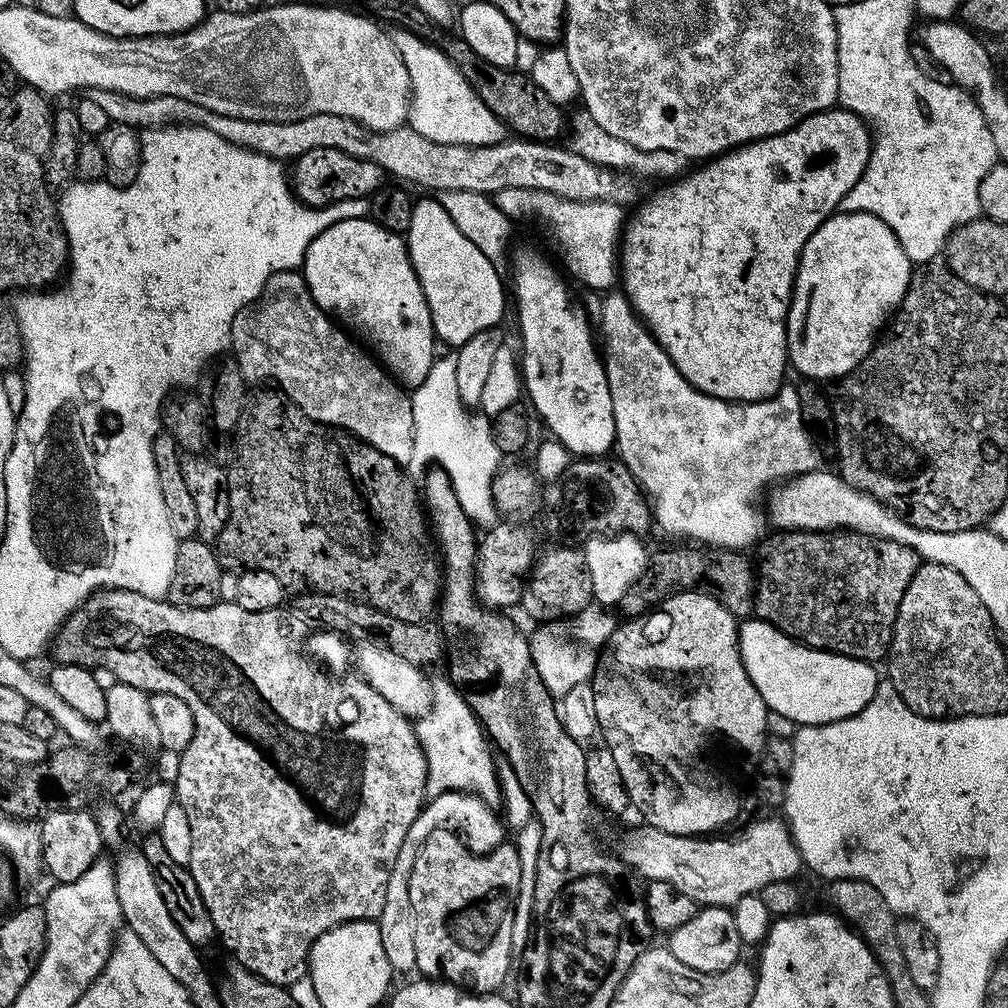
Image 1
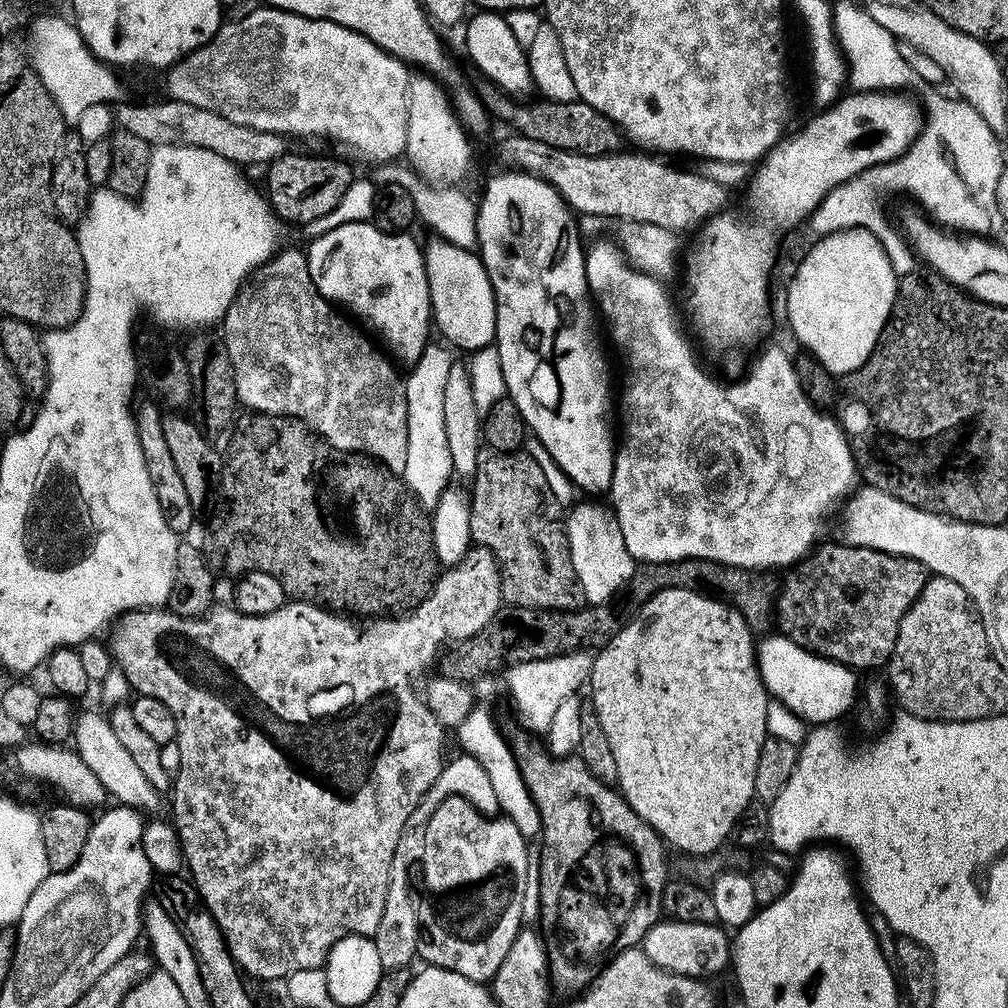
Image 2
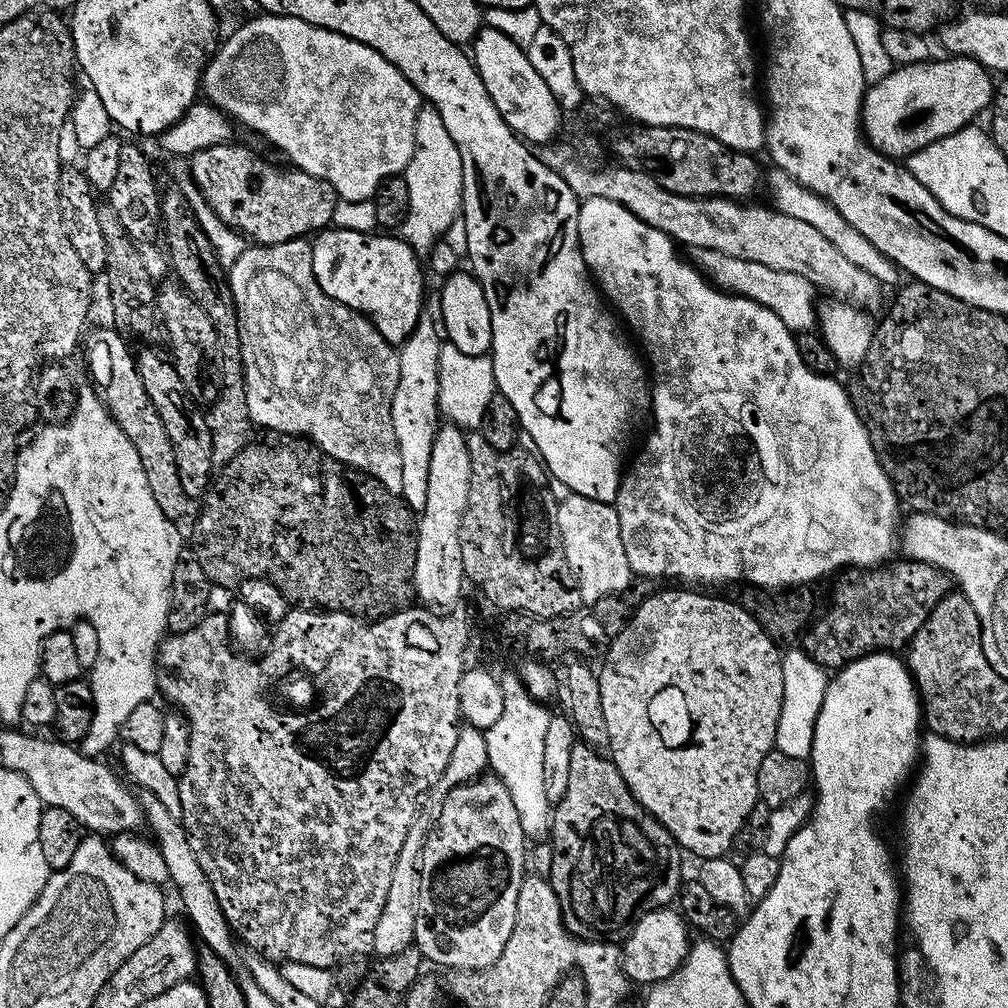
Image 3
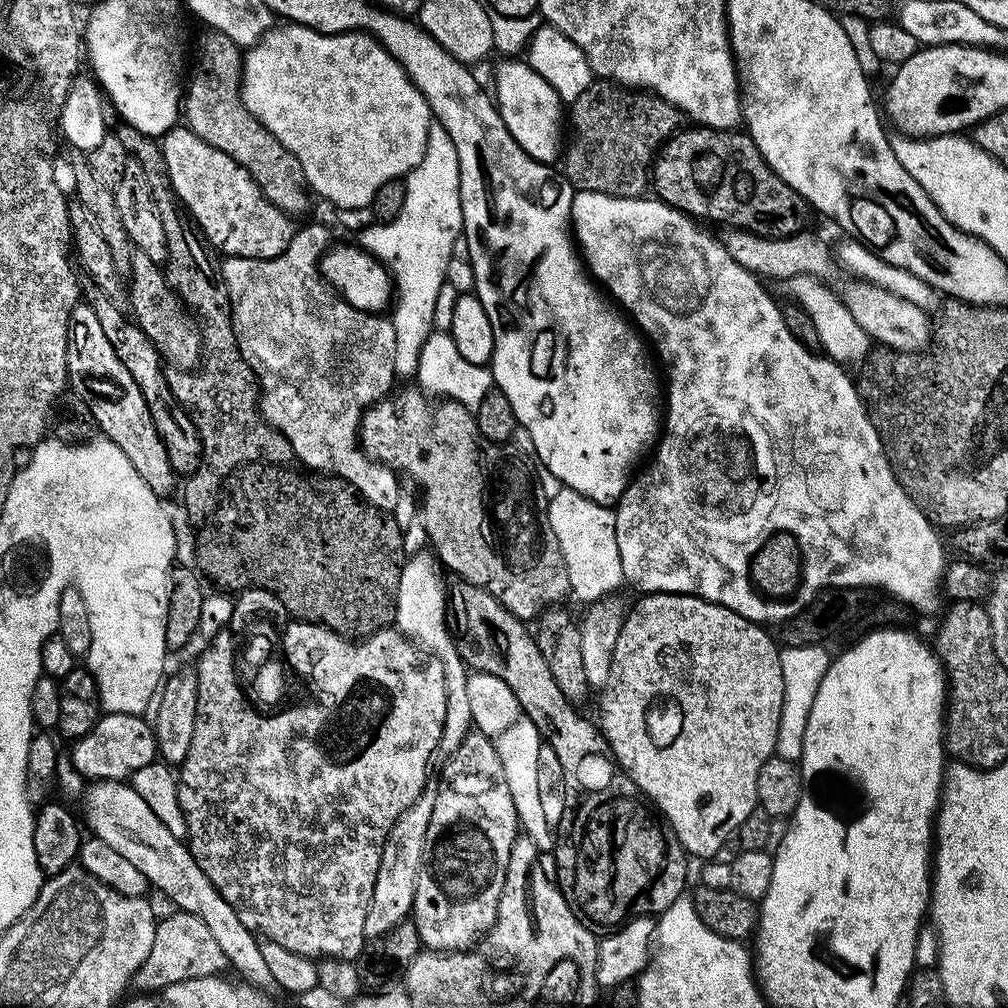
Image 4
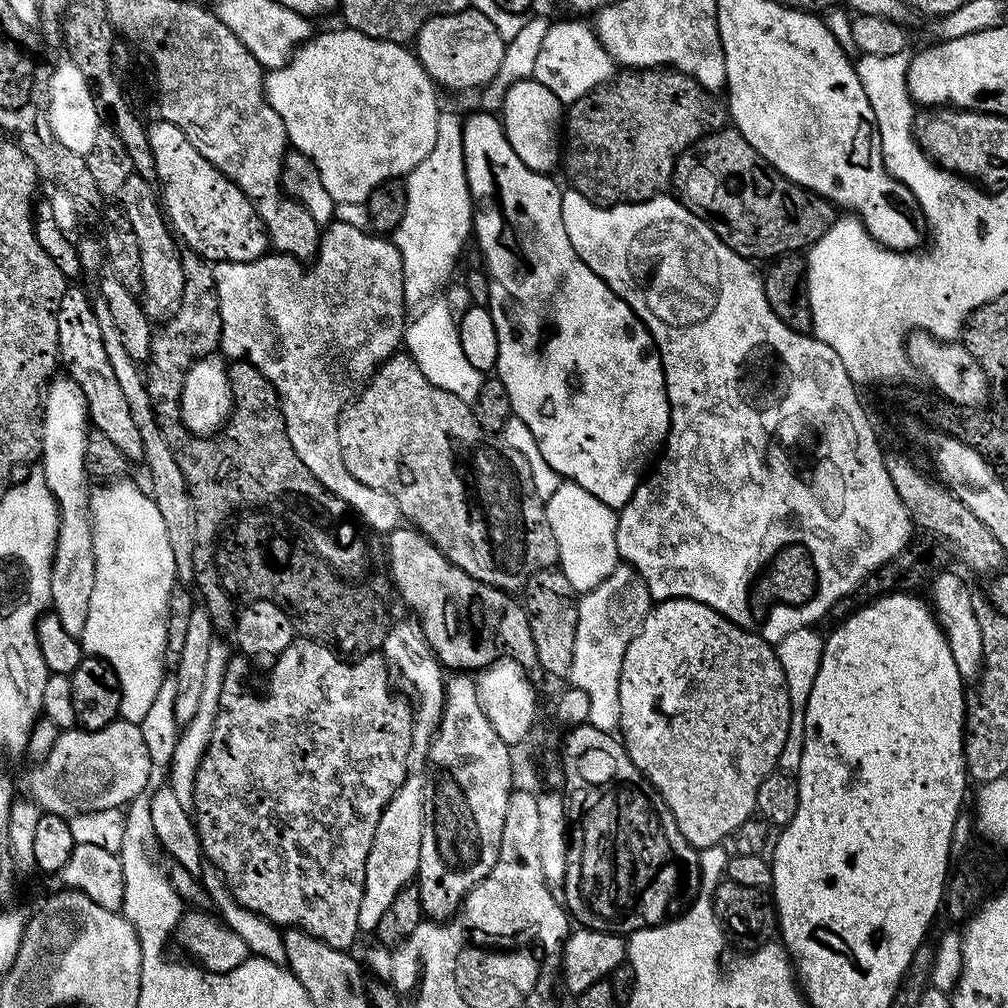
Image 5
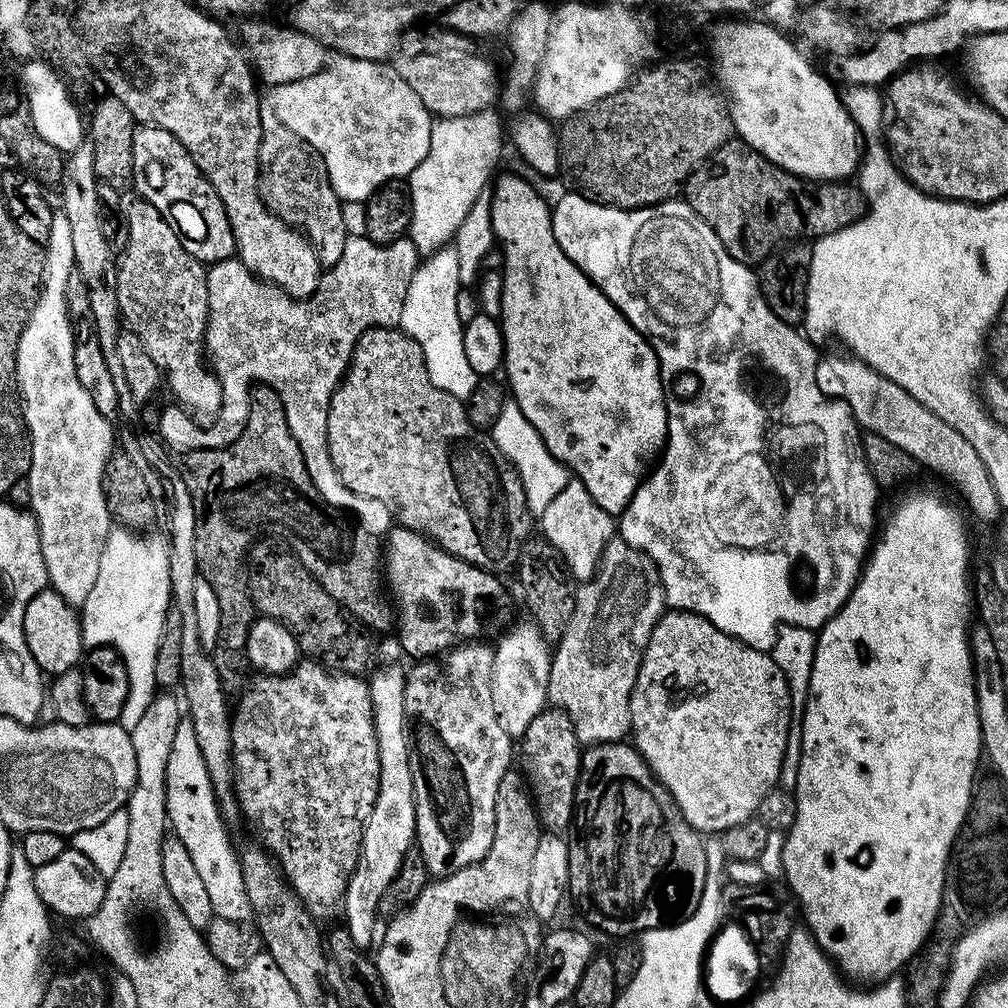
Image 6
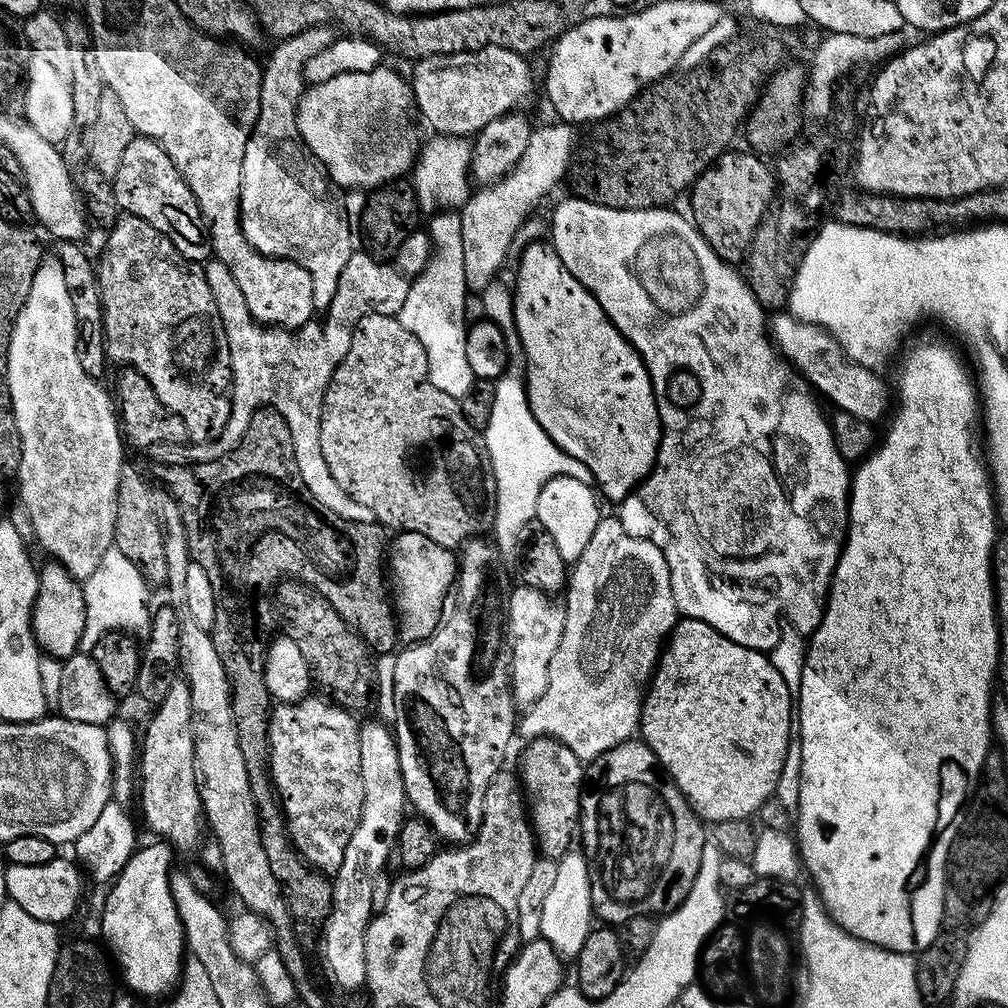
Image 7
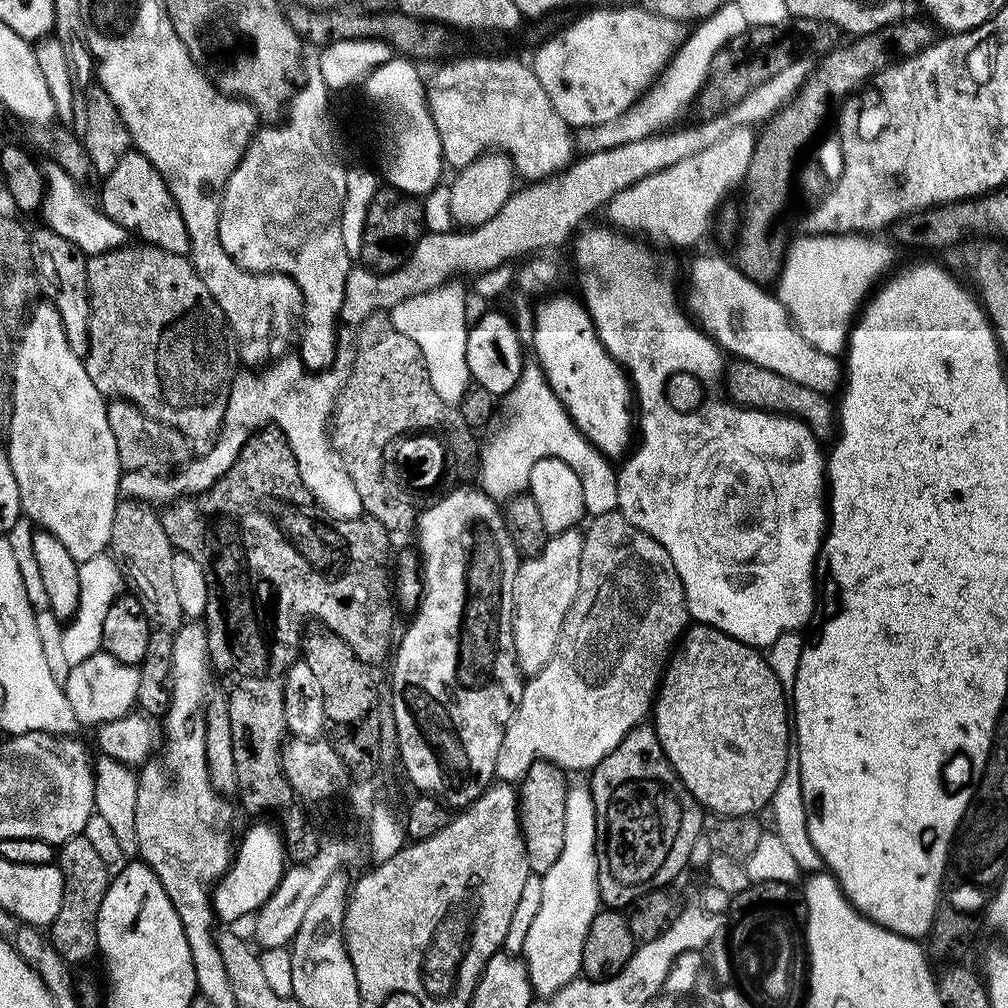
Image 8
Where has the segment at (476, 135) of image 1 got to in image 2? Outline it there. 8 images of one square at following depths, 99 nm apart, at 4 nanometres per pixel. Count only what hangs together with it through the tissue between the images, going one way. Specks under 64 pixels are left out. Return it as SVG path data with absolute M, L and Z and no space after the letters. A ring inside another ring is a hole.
M416 74L408 81L408 121L406 122L406 142L408 143L406 149L406 160L411 165L413 171L421 177L422 180L427 181L431 185L447 186L447 185L459 185L460 179L468 172L468 163L472 160L472 148L468 145L468 139L470 139L469 133L466 131L463 124L460 123L460 117L456 115L454 111L454 105L450 99L449 93L446 91L443 84L439 80L427 75Z

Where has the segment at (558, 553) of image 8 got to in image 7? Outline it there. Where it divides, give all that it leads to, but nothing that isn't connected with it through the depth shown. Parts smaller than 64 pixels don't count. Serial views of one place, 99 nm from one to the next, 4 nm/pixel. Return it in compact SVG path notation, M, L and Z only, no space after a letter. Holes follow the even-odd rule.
M527 586L513 587L508 594L508 623L506 639L510 649L510 675L512 677L512 698L516 701L517 709L526 710L542 694L546 692L546 682L550 682L550 658L554 658L554 650L558 650L558 642L562 642L564 629L564 604L555 604L549 593L529 588Z

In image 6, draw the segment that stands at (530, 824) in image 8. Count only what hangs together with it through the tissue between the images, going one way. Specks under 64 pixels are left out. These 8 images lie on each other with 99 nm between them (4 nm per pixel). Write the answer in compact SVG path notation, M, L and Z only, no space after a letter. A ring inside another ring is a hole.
M552 706L545 708L543 711L538 713L533 722L530 722L530 725L523 732L522 736L518 740L518 764L521 764L520 770L525 779L526 785L528 785L529 795L532 798L533 803L536 805L537 809L537 819L540 821L541 825L547 831L565 831L565 827L573 821L575 815L575 802L576 802L576 786L580 777L580 757L582 755L582 745L577 738L576 728L573 726L572 719L569 715L562 711L560 708Z

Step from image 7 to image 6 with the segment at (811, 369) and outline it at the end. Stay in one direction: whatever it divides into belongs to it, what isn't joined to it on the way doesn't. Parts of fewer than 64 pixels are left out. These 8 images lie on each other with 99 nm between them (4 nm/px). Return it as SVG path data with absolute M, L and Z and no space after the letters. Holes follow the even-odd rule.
M832 352L817 359L818 390L822 390L824 396L841 400L852 411L852 417L864 432L882 434L882 438L894 442L894 446L911 456L917 465L925 464L942 479L949 480L956 487L957 494L968 503L969 513L972 511L980 520L999 521L1002 509L998 494L994 490L994 482L990 482L990 474L986 474L986 465L982 458L978 458L978 450L974 450L974 446L970 446L954 426L942 422L938 414L918 402L918 398L906 394L898 382L890 382L890 378L851 354L843 355Z

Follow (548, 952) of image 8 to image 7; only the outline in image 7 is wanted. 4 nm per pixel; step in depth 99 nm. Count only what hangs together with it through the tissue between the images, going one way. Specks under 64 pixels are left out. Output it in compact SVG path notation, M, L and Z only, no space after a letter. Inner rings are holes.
M569 850L556 860L556 865L558 875L554 877L554 886L542 905L540 935L543 940L550 942L550 946L554 946L557 956L574 958L582 950L582 942L586 942L589 932L594 927L588 859L584 857L583 851Z

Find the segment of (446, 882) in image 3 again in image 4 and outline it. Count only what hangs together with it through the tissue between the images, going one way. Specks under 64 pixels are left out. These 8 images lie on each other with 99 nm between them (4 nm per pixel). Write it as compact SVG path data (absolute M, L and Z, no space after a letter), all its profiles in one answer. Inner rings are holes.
M478 731L468 733L458 750L454 750L452 756L443 761L444 776L439 777L440 789L436 794L433 813L430 817L429 825L426 826L425 850L421 858L421 870L418 874L418 882L414 890L414 902L410 918L418 926L418 935L420 935L421 945L430 952L466 952L473 946L480 943L487 936L488 931L494 926L496 915L498 914L498 902L500 897L505 895L506 885L509 883L506 878L506 870L510 866L510 850L518 835L518 821L514 806L514 799L510 794L510 785L506 780L506 771L503 770L502 760L498 756L498 750L495 743L489 737L483 736Z

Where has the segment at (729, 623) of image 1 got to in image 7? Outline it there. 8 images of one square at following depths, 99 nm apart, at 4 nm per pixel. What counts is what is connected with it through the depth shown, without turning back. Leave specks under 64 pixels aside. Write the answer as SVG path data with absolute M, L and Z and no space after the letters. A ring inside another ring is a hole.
M680 618L672 627L672 635L665 643L660 659L656 661L656 670L652 674L650 687L644 693L644 702L640 705L638 732L644 743L650 746L650 750L654 750L660 767L676 783L678 790L687 798L688 805L696 811L701 821L747 820L759 813L762 802L775 797L778 778L782 778L782 766L786 766L786 750L794 738L794 694L786 686L786 678L782 678L782 674L774 670L771 659L765 653L726 638L706 622Z

